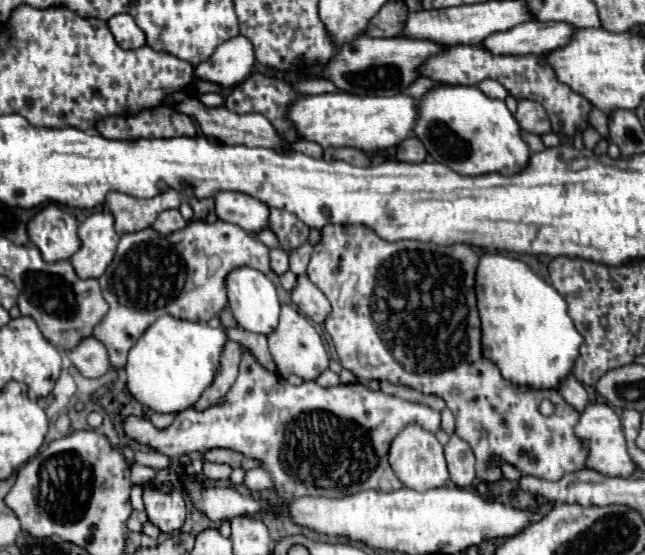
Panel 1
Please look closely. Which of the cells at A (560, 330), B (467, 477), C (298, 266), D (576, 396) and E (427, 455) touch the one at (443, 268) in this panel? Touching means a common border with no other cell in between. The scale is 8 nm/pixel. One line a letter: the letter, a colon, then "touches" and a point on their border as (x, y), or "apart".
A: touches (481, 337)
B: touches (470, 449)
C: touches (309, 260)
D: touches (566, 401)
E: apart

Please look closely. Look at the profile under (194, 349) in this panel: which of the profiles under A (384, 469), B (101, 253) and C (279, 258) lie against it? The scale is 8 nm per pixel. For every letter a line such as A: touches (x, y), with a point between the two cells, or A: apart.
A: touches (184, 409)
B: apart
C: apart

